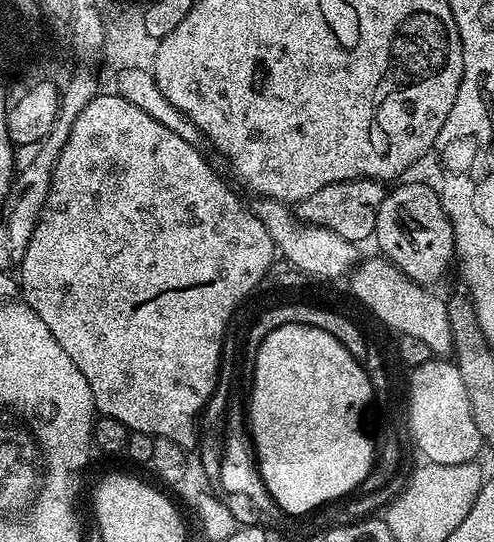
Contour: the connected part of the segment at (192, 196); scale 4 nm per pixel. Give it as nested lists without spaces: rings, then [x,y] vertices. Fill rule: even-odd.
[[[94,96],[92,102],[80,110],[80,118],[76,118],[72,134],[68,134],[68,142],[64,150],[60,150],[40,222],[36,222],[36,230],[32,230],[32,242],[28,242],[28,250],[24,250],[24,258],[16,269],[21,299],[32,306],[36,314],[40,314],[44,326],[52,330],[52,338],[60,342],[60,350],[64,350],[64,354],[76,362],[80,374],[88,378],[95,409],[101,415],[116,418],[116,422],[124,422],[131,432],[143,432],[159,440],[171,440],[187,450],[193,450],[198,444],[194,419],[209,402],[220,378],[222,343],[219,333],[222,332],[223,320],[226,320],[235,301],[248,288],[257,289],[261,285],[270,264],[276,260],[268,230],[259,227],[260,221],[253,211],[238,201],[237,194],[218,177],[217,170],[202,157],[201,150],[197,144],[184,142],[180,134],[172,134],[168,126],[156,122],[152,114],[144,114],[144,110],[132,106],[132,102],[119,96]]]

